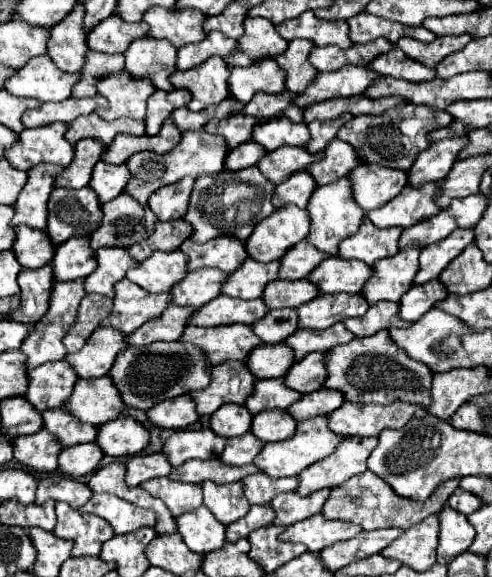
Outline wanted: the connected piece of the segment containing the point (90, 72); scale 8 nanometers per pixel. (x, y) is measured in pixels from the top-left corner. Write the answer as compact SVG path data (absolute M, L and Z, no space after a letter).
M89 52L87 54L87 68L81 72L79 84L73 88L75 98L89 98L97 94L95 84L111 74L119 74L125 68L125 56L123 54L103 54L103 52Z

